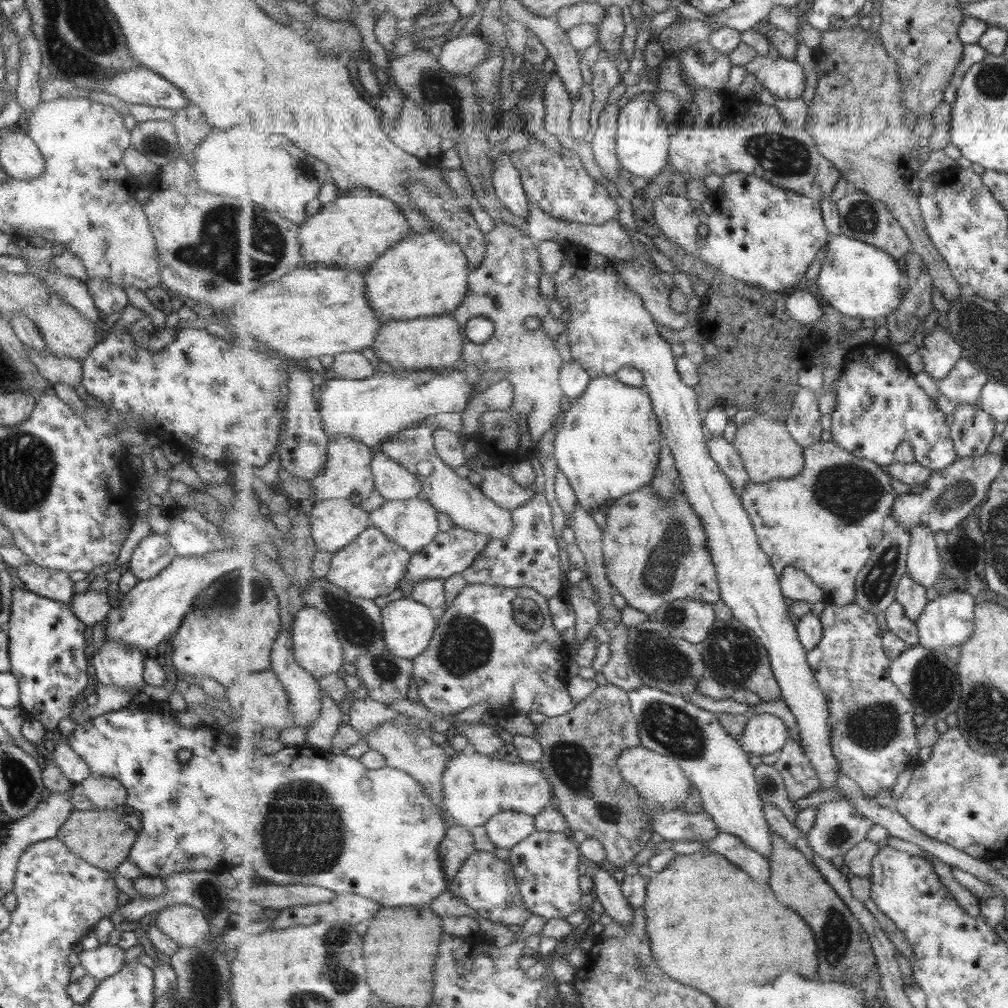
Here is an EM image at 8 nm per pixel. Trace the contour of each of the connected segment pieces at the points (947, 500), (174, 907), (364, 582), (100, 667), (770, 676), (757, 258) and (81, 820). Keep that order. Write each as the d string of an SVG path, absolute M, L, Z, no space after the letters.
M987 453L983 456L959 457L957 462L943 470L933 470L933 476L919 494L904 493L898 496L894 504L892 518L908 530L922 524L927 525L933 532L941 530L947 534L954 531L961 523L978 510L988 497L995 480L1001 478L1001 468L1005 464L1002 454Z
M172 904L162 908L149 919L164 932L178 947L193 946L209 930L204 916L189 905Z
M371 526L349 547L333 554L326 579L353 596L375 600L404 586L406 572L413 556L414 553L391 540L382 529Z
M106 642L95 652L90 664L101 686L116 686L124 691L144 691L144 653L116 642Z
M734 617L727 620L715 621L707 638L699 644L702 659L707 665L707 673L719 683L733 690L747 689L759 695L765 703L782 698L782 689L770 661L770 652L766 645L740 620Z
M734 172L725 175L719 201L712 204L713 210L707 216L708 236L697 244L697 239L689 236L687 226L687 202L683 202L683 196L661 196L661 200L655 201L655 220L663 233L679 246L683 246L689 252L695 253L701 260L705 260L723 274L733 279L743 281L749 285L761 287L771 292L783 292L795 284L802 282L805 272L815 262L817 254L823 246L828 247L831 240L831 232L823 217L822 202L811 199L789 188L781 188L761 176L755 176L746 172Z
M114 809L93 811L74 810L67 816L67 821L58 830L55 836L68 849L91 866L100 868L113 876L116 867L126 859L133 841L136 839L136 831L125 823L124 814L117 814Z

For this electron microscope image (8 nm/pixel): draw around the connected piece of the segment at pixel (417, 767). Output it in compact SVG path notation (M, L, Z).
M395 721L395 723L385 723L385 725L374 728L371 733L367 734L365 740L371 749L377 750L385 756L389 766L414 776L415 780L418 780L426 788L426 793L434 800L434 803L438 804L439 811L441 813L446 812L442 784L444 772L450 763L450 757L443 752L442 746L431 740L428 733L416 723Z

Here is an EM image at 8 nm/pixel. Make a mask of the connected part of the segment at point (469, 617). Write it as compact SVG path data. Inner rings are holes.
M468 584L446 611L438 614L438 626L429 648L416 656L412 678L423 705L435 715L454 715L474 704L486 702L496 719L517 713L541 712L559 717L573 712L579 703L571 697L566 663L569 646L561 640L546 596L529 587L507 588L491 584Z

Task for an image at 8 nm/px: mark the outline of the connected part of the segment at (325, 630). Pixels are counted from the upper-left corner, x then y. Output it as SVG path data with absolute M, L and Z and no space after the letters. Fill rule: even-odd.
M305 606L296 616L292 628L294 655L296 660L315 679L328 674L338 673L346 662L345 649L334 621L317 607Z

